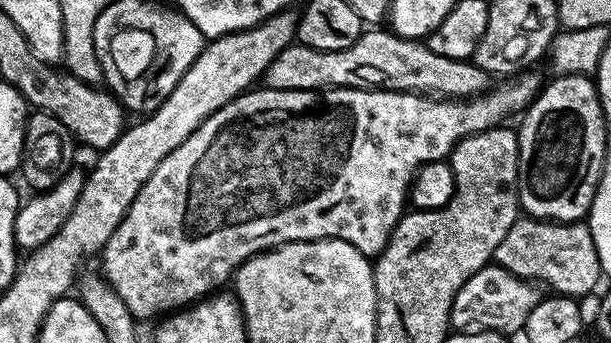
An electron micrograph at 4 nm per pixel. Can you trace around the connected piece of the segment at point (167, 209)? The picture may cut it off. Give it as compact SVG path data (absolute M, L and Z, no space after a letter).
M525 71L517 73L511 77L506 77L497 80L487 91L476 94L475 97L467 99L437 99L432 95L425 95L423 93L399 93L397 89L299 89L298 91L282 91L281 89L269 89L267 87L256 87L247 93L241 93L240 96L235 97L230 103L226 103L226 107L222 107L218 111L214 111L209 115L204 122L202 122L193 133L191 133L186 140L182 142L177 149L170 151L170 155L166 155L166 159L162 159L162 163L158 163L158 167L154 171L154 175L150 175L150 179L146 179L146 183L142 187L142 191L138 191L138 195L134 199L134 203L130 203L130 207L126 211L126 215L122 219L122 223L118 223L118 227L114 231L114 235L110 235L110 239L104 245L102 250L102 258L104 257L104 269L102 268L102 275L112 284L112 289L118 295L118 299L122 299L122 303L126 303L126 307L132 312L133 317L137 319L160 319L165 315L171 314L173 311L183 310L185 307L209 296L219 285L224 285L233 280L234 274L239 269L242 263L246 263L250 258L264 253L267 249L277 249L279 245L285 245L291 241L345 241L350 243L358 251L362 251L365 257L375 259L379 257L380 253L386 247L386 243L392 234L392 228L399 223L400 218L406 212L406 206L410 201L410 190L412 188L412 179L415 177L417 171L421 169L426 163L431 161L443 161L452 152L452 148L462 139L466 139L472 133L481 133L487 129L495 129L503 126L504 121L511 113L517 115L523 114L528 106L536 99L536 94L542 88L542 80L536 71Z

